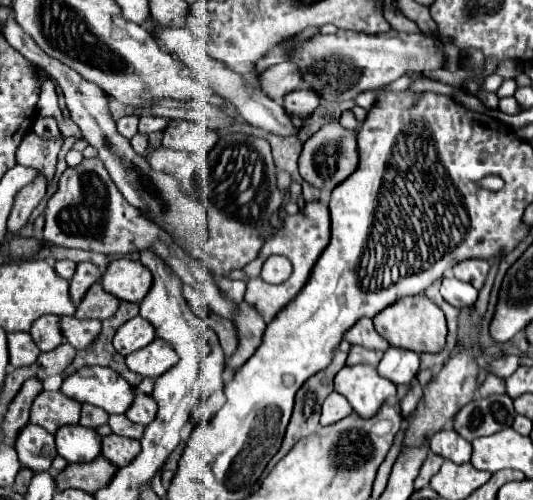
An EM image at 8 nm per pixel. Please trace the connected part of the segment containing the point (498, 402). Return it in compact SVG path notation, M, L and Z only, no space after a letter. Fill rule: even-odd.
M489 395L483 399L475 399L461 407L461 411L453 419L455 431L473 441L483 435L493 435L505 427L511 427L515 419L513 399L509 395Z

